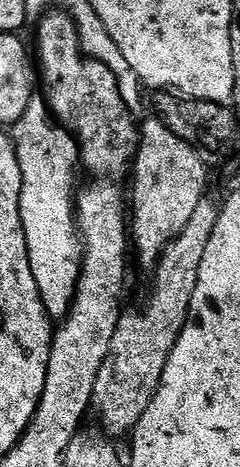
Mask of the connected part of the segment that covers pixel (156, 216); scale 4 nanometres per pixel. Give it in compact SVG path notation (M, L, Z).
M150 116L139 126L141 142L131 167L131 246L137 249L137 262L141 266L156 267L161 254L187 228L195 208L206 197L205 185L209 182L210 167L187 140L179 140L161 119Z

